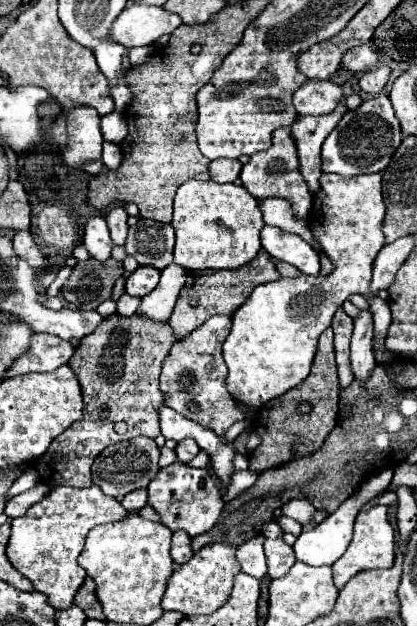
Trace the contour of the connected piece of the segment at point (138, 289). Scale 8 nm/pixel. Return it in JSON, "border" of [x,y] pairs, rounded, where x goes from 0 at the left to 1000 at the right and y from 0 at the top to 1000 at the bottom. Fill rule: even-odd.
{"border":[[[331,427],[307,446],[302,446],[302,468],[317,474],[345,474],[355,471],[384,446],[384,433],[369,427]]]}

